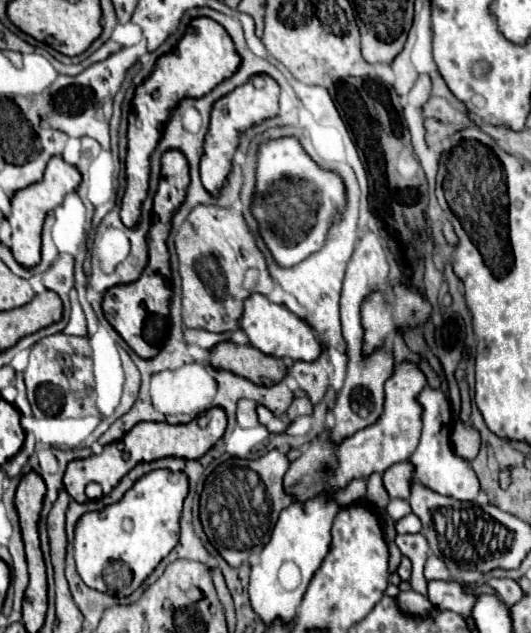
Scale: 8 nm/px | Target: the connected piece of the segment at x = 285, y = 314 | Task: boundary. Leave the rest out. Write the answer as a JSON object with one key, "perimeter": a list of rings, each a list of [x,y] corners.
{"perimeter":[[[253,293],[245,301],[241,329],[249,335],[251,345],[267,355],[273,355],[279,359],[287,357],[293,361],[307,361],[307,363],[313,363],[321,357],[321,343],[317,341],[315,331],[303,319],[299,319],[295,313],[291,313],[287,307],[271,303],[265,295]]]}

